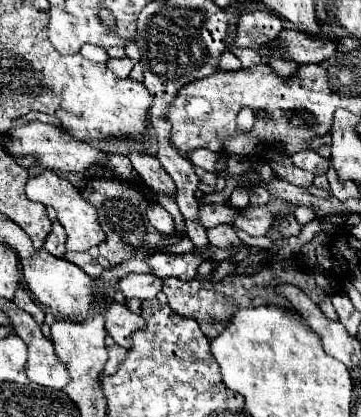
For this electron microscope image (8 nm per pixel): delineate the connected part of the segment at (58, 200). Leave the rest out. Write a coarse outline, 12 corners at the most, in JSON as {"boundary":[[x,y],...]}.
{"boundary":[[46,170],[26,196],[52,206],[66,250],[106,240],[96,208],[68,180]]}

